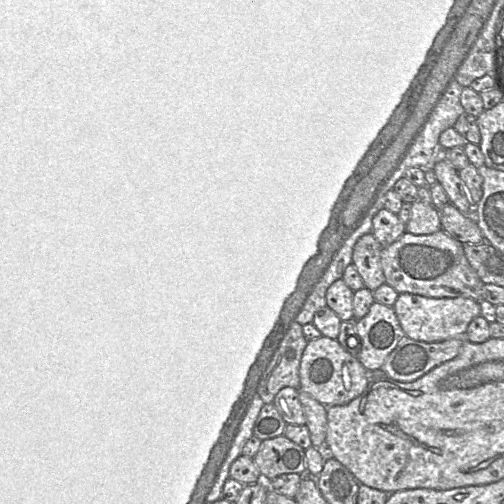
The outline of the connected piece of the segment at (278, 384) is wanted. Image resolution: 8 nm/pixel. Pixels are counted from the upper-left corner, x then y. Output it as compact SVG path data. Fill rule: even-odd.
M295 322L260 384L258 393L265 404L273 403L276 394L284 387L299 389L300 362L308 342L303 326Z

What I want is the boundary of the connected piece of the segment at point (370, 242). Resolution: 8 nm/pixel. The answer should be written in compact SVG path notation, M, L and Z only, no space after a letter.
M373 234L361 237L353 251L353 264L357 268L365 288L375 291L385 283L385 276L381 267L381 250L383 247Z

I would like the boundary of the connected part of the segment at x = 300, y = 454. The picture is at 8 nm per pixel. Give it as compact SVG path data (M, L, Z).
M285 435L262 440L253 460L268 480L289 473L307 475L305 449Z

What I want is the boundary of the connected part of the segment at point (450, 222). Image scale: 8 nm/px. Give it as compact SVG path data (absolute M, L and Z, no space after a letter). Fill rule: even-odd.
M451 203L438 210L442 230L448 235L462 244L478 244L484 241L474 216L463 214Z

